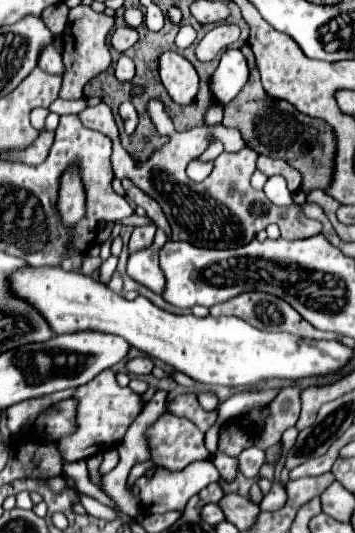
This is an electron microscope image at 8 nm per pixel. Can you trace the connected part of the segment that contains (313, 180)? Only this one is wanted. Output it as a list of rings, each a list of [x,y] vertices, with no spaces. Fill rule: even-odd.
[[[245,44],[241,52],[249,62],[251,76],[249,76],[249,82],[243,86],[243,90],[225,106],[223,124],[227,128],[237,128],[243,134],[245,144],[253,148],[257,154],[263,154],[269,158],[283,158],[293,168],[297,168],[303,177],[301,189],[305,194],[315,189],[327,190],[335,174],[335,156],[337,156],[335,132],[329,128],[329,124],[325,124],[325,120],[309,118],[297,112],[297,108],[293,108],[285,100],[271,100],[261,86],[259,70],[255,66],[255,56],[249,44]],[[301,144],[311,144],[311,150],[307,152],[307,156],[301,156],[301,150],[299,150]]]

